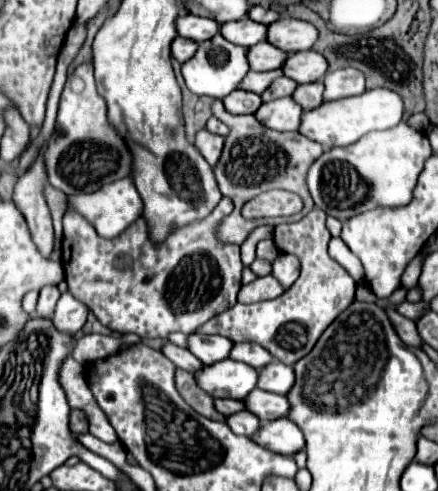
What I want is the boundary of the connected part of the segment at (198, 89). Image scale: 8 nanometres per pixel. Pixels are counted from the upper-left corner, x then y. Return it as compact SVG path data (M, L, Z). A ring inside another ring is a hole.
M222 34L202 42L198 52L188 62L182 64L182 76L186 80L188 90L198 96L226 98L230 92L238 90L238 84L244 80L246 72L250 70L250 64L246 62L246 52L248 52L248 48L236 46L228 40L224 40Z

